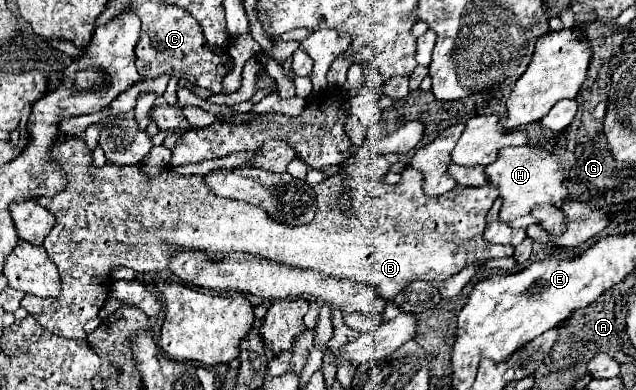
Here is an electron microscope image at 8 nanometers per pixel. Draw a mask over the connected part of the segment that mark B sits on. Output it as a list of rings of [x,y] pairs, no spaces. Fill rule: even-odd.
[[[80,137],[58,143],[52,151],[54,161],[62,165],[68,185],[66,191],[56,197],[40,197],[36,199],[42,207],[46,207],[54,217],[56,225],[50,235],[44,239],[44,249],[48,257],[56,263],[62,279],[62,293],[58,299],[42,299],[36,295],[26,294],[20,305],[36,317],[38,325],[66,339],[86,339],[84,325],[90,319],[98,317],[108,291],[110,291],[110,271],[116,265],[132,267],[134,271],[162,271],[170,261],[170,245],[184,249],[204,249],[212,255],[226,253],[254,253],[262,255],[270,261],[278,261],[298,269],[318,269],[326,275],[334,277],[350,277],[354,281],[376,285],[382,297],[390,301],[412,281],[444,281],[454,273],[460,273],[468,265],[484,263],[494,257],[512,255],[510,245],[492,245],[482,239],[486,229],[486,213],[498,199],[498,187],[488,183],[482,187],[458,187],[446,195],[428,197],[422,189],[424,175],[416,169],[406,169],[402,173],[400,185],[386,185],[380,181],[380,171],[388,171],[388,161],[384,157],[370,156],[361,149],[356,161],[348,163],[336,175],[328,177],[320,185],[314,187],[318,197],[318,213],[312,223],[306,225],[284,225],[266,215],[264,209],[250,205],[246,201],[234,201],[214,195],[206,183],[204,175],[178,175],[170,169],[164,169],[158,177],[148,179],[138,165],[116,167],[106,163],[104,167],[92,165],[92,153],[88,153],[84,141]],[[344,177],[348,179],[350,195],[350,213],[340,211],[340,201],[344,195]]]

